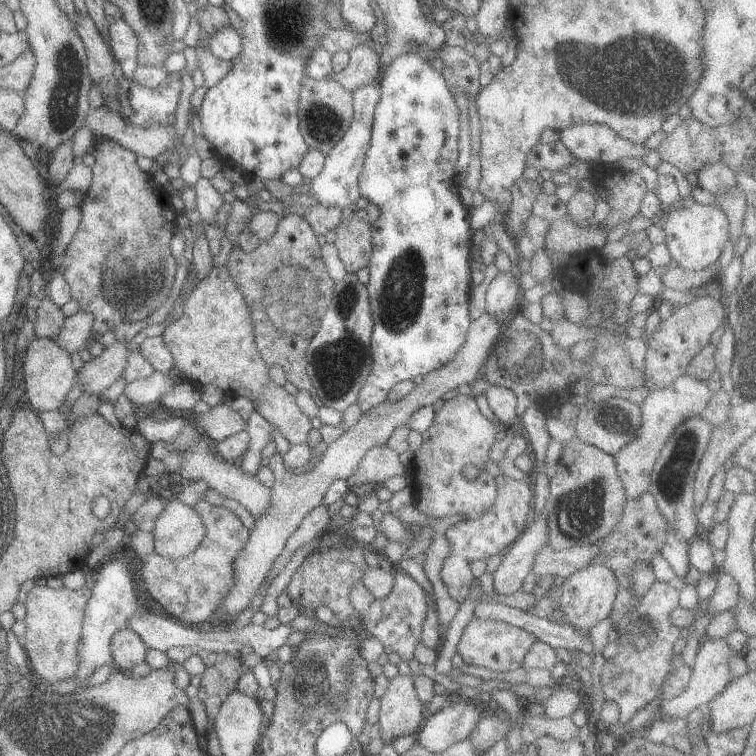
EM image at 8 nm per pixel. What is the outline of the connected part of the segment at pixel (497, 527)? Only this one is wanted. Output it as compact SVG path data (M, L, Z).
M499 474L494 481L496 482L496 497L493 504L477 518L466 518L448 526L444 533L449 544L449 556L444 558L438 575L445 585L447 594L459 604L467 596L474 580L469 571L469 562L486 561L494 554L503 553L525 528L527 509L532 505L533 487L530 480L517 480Z

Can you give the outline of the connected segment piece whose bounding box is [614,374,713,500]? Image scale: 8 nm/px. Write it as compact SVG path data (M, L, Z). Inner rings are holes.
M685 374L678 376L668 387L653 392L648 391L644 400L638 405L640 423L634 439L614 454L615 468L621 479L626 500L633 500L647 491L650 483L650 472L657 454L659 454L660 448L668 436L671 436L671 430L689 417L697 417L705 408L712 393L707 389L705 381L694 379Z

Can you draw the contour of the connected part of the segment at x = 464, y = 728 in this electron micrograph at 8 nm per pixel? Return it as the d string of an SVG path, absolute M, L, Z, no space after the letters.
M458 694L435 714L425 716L415 733L415 744L429 753L442 753L450 744L462 741L480 719L481 707Z

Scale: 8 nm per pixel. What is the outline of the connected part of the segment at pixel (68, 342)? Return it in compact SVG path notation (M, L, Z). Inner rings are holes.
M78 309L75 314L64 318L59 332L54 336L55 344L69 354L86 348L94 339L91 323L91 314Z

